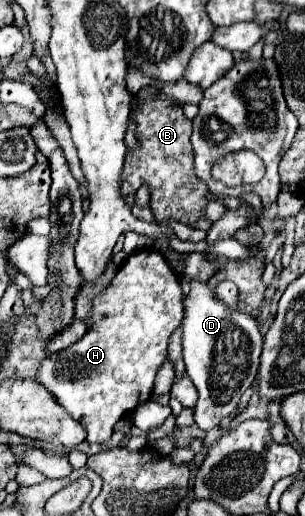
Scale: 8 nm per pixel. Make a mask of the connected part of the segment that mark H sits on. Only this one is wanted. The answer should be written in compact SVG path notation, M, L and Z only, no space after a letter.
M155 248L131 254L119 268L113 282L91 302L91 324L81 340L69 348L41 360L35 382L47 388L59 406L63 406L87 430L87 442L103 444L113 434L113 424L151 398L155 372L167 358L167 340L183 320L183 300L179 276Z

